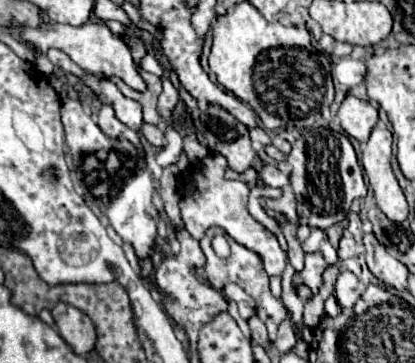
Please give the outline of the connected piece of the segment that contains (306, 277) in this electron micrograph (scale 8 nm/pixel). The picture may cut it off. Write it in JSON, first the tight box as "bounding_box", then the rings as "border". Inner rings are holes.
{"bounding_box":[294,253,326,294],"border":[[[312,253],[312,255],[306,255],[306,265],[304,265],[304,271],[302,273],[296,273],[294,275],[294,287],[304,283],[308,287],[312,287],[314,294],[317,294],[319,289],[323,285],[322,273],[326,269],[326,261],[320,253]]]}

